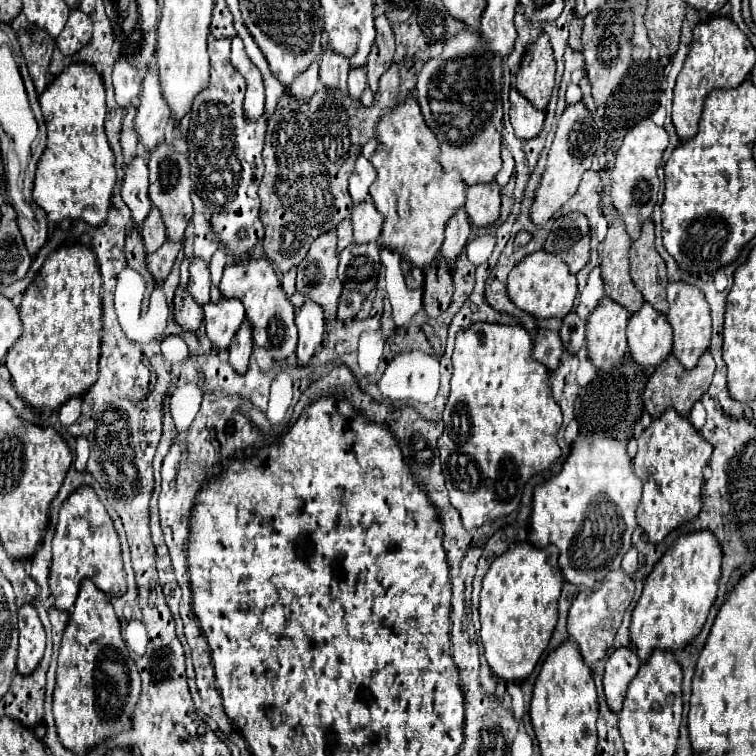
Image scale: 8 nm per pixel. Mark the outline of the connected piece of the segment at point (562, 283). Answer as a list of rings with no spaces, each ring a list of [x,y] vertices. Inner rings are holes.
[[[535,251],[527,255],[507,279],[507,291],[509,299],[523,311],[535,315],[537,319],[549,319],[549,317],[565,317],[573,309],[573,301],[577,295],[577,281],[575,275],[569,271],[567,263],[559,259],[559,255],[547,253],[547,251]]]

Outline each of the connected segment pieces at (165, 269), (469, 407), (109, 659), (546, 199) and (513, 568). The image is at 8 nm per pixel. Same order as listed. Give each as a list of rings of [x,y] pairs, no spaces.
[[[165,241],[161,249],[157,249],[153,255],[147,257],[147,267],[155,279],[155,283],[163,283],[181,251],[183,243],[173,243],[173,241]]]
[[[473,323],[461,329],[451,361],[451,393],[443,411],[445,431],[439,439],[439,453],[451,505],[459,511],[463,527],[473,529],[515,511],[525,483],[557,461],[561,453],[557,431],[563,415],[551,395],[549,369],[533,359],[533,339],[521,325]]]
[[[89,579],[81,583],[79,597],[63,631],[55,681],[53,717],[57,735],[69,751],[85,755],[85,751],[107,737],[115,737],[123,729],[129,729],[131,713],[141,693],[141,679],[121,639],[119,619],[109,597]]]
[[[579,101],[579,103],[567,105],[567,109],[563,111],[563,115],[559,119],[555,141],[549,149],[547,167],[541,177],[541,185],[537,189],[535,203],[531,205],[531,219],[539,227],[543,227],[553,217],[553,213],[563,203],[567,203],[571,199],[571,195],[577,191],[577,185],[579,185],[583,173],[587,169],[591,169],[591,161],[595,157],[597,143],[599,143],[599,131],[597,131],[597,127],[593,127],[593,117],[591,117],[591,111],[585,107],[585,103]]]
[[[519,543],[513,551],[505,551],[497,557],[483,579],[479,635],[491,671],[505,681],[525,681],[549,645],[557,623],[557,601],[563,585],[557,557],[559,551],[553,545],[537,549],[531,543]]]

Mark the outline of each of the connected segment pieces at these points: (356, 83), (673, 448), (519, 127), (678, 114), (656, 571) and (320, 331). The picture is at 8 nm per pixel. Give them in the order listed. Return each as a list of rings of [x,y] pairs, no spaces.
[[[351,69],[349,71],[349,93],[355,101],[361,99],[363,91],[367,87],[367,79],[365,79],[365,69]]]
[[[665,411],[661,417],[653,419],[653,423],[641,433],[639,437],[639,451],[633,457],[635,473],[643,481],[643,497],[637,505],[637,523],[645,529],[651,543],[659,543],[665,539],[665,535],[679,525],[691,521],[701,511],[701,485],[703,485],[703,467],[709,463],[713,453],[713,445],[703,439],[703,435],[693,427],[693,423],[685,417],[673,411]]]
[[[513,87],[509,93],[509,103],[511,103],[511,125],[515,129],[515,135],[519,139],[535,139],[541,129],[543,129],[543,121],[545,121],[545,113],[537,111],[527,99],[523,99],[523,95]]]
[[[713,17],[711,21],[699,23],[693,29],[693,43],[689,47],[687,61],[677,77],[673,95],[673,125],[681,141],[691,139],[697,133],[705,97],[713,89],[731,89],[745,81],[755,65],[755,49],[751,41],[729,17]]]
[[[693,531],[681,535],[675,545],[655,563],[653,571],[643,583],[641,599],[631,615],[631,643],[641,661],[653,649],[679,649],[697,637],[709,609],[717,597],[717,583],[721,577],[721,545],[709,531]]]
[[[307,301],[295,315],[295,325],[299,329],[297,361],[299,365],[307,365],[311,357],[321,349],[325,337],[325,321],[321,307],[317,307],[317,303]]]

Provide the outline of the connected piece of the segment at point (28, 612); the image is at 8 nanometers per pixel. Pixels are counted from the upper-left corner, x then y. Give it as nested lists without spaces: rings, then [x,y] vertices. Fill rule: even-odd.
[[[33,605],[19,607],[19,657],[17,671],[21,675],[33,673],[45,653],[45,629]]]

